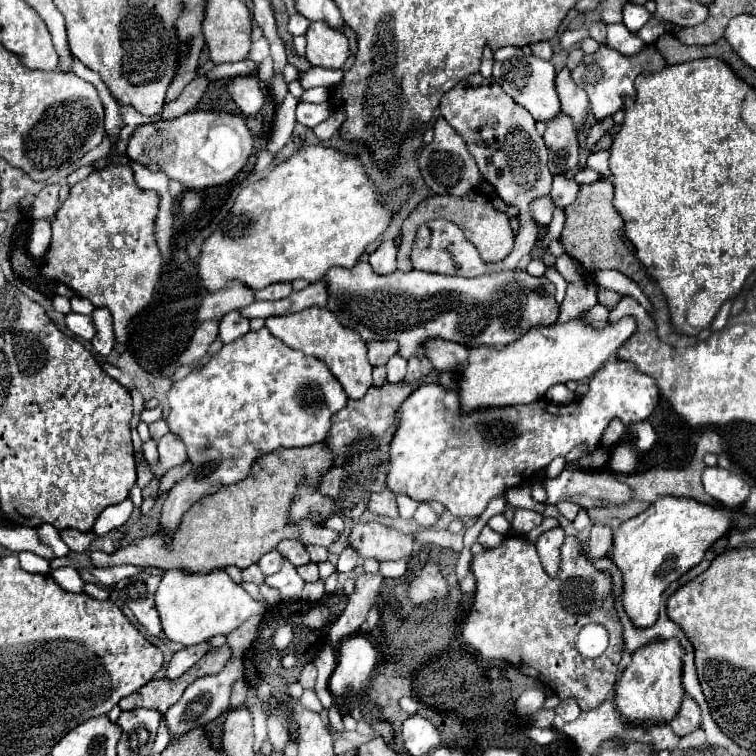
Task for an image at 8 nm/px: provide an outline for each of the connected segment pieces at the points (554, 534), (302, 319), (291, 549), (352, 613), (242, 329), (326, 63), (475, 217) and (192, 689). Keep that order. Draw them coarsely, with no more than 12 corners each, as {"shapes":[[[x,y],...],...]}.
{"shapes":[[[562,529],[544,531],[536,545],[538,557],[554,577],[560,563]],[[326,307],[268,317],[288,347],[326,363],[348,399],[372,385],[366,343]],[[296,539],[280,541],[276,547],[292,565],[306,565],[304,545]],[[380,573],[356,577],[346,609],[328,629],[334,649],[354,635],[376,601]],[[236,311],[220,321],[220,341],[232,343],[250,331]],[[310,23],[306,59],[314,67],[342,69],[344,33]],[[480,191],[434,195],[402,223],[398,269],[412,269],[418,227],[446,219],[486,263],[512,251],[514,233]],[[242,659],[196,679],[166,711],[170,735],[204,727],[230,709]]]}

